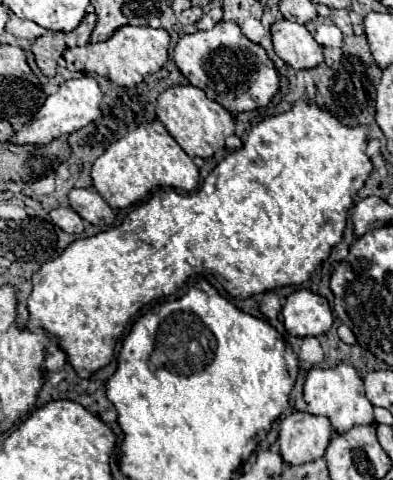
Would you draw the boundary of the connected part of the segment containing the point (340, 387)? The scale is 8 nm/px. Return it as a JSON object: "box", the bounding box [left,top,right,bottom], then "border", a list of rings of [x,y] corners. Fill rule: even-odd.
{"box":[304,363,374,433],"border":[[[340,363],[330,369],[310,369],[304,383],[304,401],[308,403],[308,413],[328,417],[332,427],[340,433],[352,429],[354,425],[366,425],[374,421],[374,407],[364,395],[364,381],[358,369],[348,363]]]}

